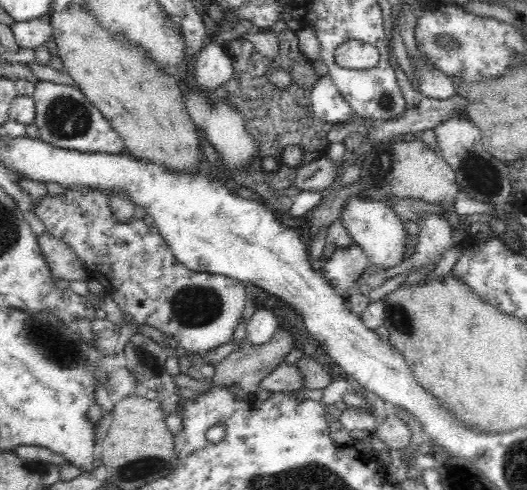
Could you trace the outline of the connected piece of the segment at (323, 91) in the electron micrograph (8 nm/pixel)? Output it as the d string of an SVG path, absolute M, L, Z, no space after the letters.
M329 75L321 77L314 84L309 99L317 119L330 124L351 121L353 110Z

